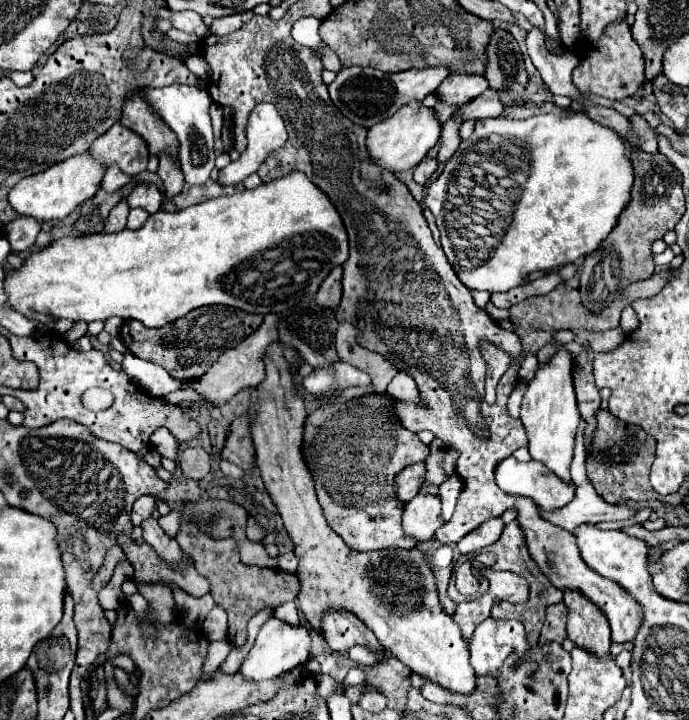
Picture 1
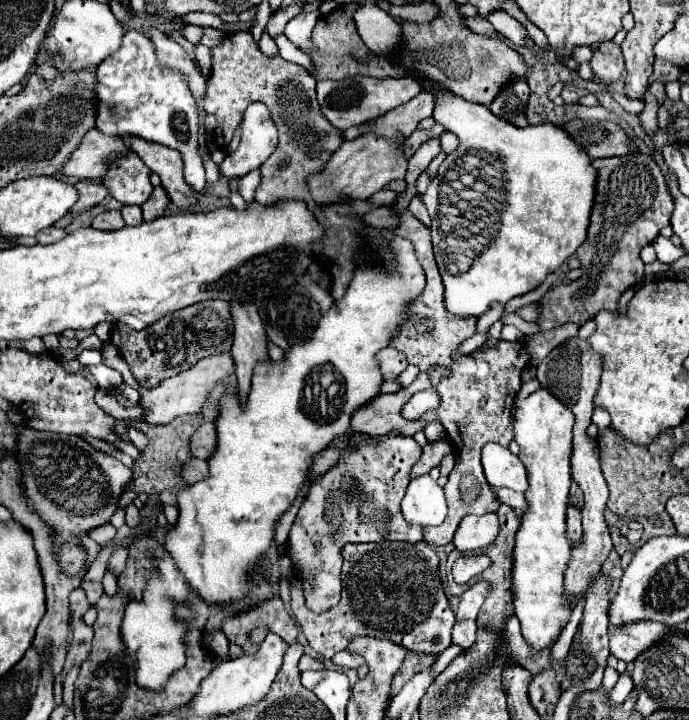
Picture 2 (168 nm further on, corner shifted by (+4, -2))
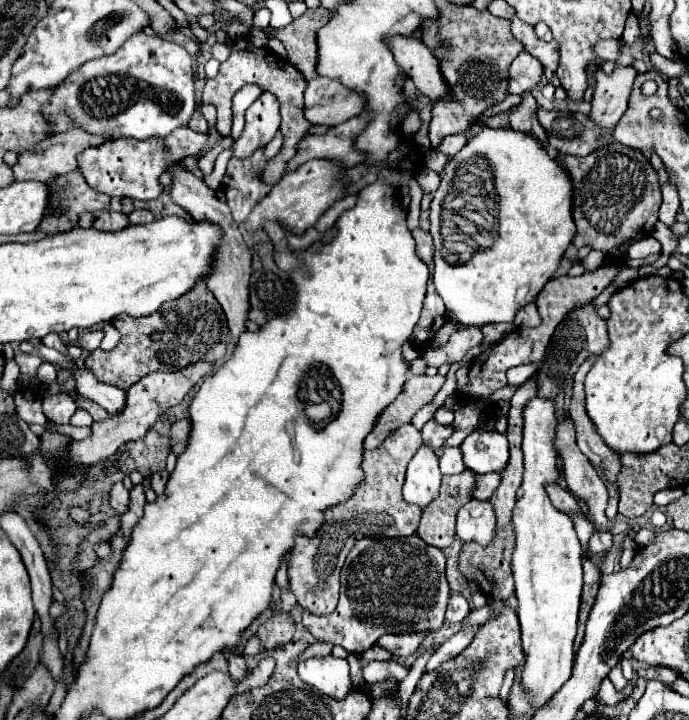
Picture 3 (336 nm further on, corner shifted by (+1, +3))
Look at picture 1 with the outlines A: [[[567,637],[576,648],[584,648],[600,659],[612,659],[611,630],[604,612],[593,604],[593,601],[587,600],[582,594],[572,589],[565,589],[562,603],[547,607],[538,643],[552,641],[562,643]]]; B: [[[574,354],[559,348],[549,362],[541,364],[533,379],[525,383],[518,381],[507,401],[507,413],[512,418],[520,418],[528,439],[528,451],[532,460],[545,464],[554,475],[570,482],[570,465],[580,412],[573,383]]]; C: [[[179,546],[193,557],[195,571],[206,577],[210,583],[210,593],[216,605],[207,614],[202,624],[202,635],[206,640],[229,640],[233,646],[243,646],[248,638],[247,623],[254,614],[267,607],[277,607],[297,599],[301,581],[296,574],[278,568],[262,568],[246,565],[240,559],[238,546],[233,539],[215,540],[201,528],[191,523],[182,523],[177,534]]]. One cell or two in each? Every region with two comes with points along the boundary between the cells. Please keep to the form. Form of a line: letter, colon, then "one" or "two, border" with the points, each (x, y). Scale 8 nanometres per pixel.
A: two, border (562, 603), (567, 611), (565, 626), (568, 636)
B: two, border (526, 383), (519, 407), (519, 417)
C: two, border (216, 605), (219, 604), (225, 610), (227, 616), (226, 638)

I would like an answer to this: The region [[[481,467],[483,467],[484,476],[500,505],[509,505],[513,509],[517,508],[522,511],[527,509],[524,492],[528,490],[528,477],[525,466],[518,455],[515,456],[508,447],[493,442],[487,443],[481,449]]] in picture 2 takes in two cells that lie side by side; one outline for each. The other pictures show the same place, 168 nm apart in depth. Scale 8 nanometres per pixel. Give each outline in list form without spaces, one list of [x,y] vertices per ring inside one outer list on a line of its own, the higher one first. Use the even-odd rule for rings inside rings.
[[[487,443],[481,449],[481,467],[490,487],[504,487],[517,493],[528,490],[528,477],[519,456],[508,447]]]
[[[491,487],[493,494],[496,495],[497,501],[500,505],[509,505],[513,509],[519,509],[525,511],[527,509],[527,502],[525,502],[524,493],[517,493],[511,489],[505,489],[504,487]]]

